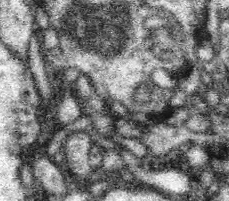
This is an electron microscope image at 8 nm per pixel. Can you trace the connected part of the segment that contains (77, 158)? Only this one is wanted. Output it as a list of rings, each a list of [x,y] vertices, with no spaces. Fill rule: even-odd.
[[[75,132],[64,141],[66,148],[66,161],[69,164],[70,175],[87,179],[94,173],[90,163],[89,149],[92,141],[89,135]]]

